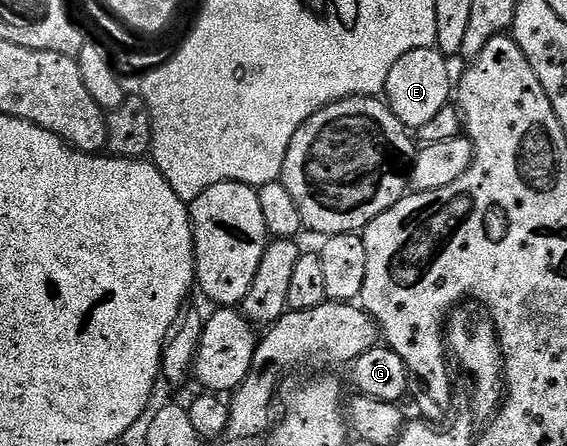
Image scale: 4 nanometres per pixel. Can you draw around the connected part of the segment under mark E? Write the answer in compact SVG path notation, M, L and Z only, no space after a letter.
M436 47L414 49L406 53L406 57L398 60L398 65L390 69L390 77L386 81L383 94L386 96L388 108L409 129L418 129L432 120L443 107L449 106L454 95L454 75L448 68L449 56L441 53Z

